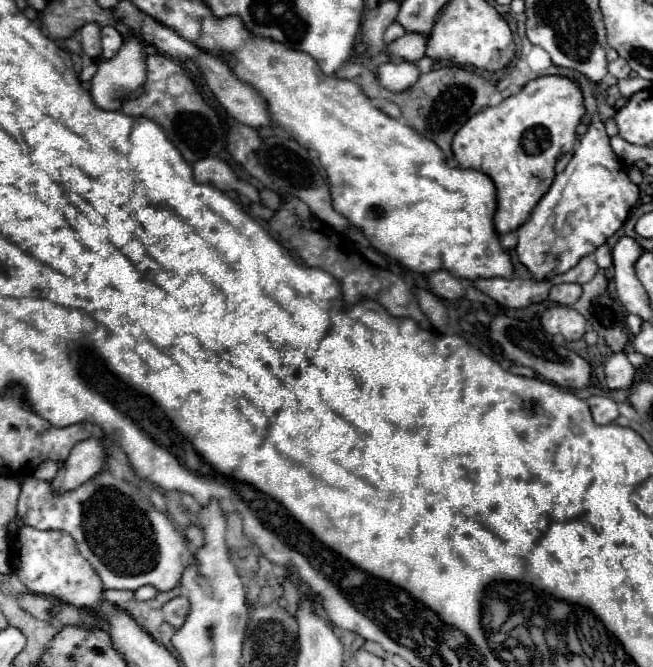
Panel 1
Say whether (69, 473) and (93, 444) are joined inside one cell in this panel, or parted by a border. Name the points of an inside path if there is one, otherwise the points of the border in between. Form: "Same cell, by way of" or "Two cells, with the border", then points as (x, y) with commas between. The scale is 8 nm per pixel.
Same cell, by way of (76, 473)

